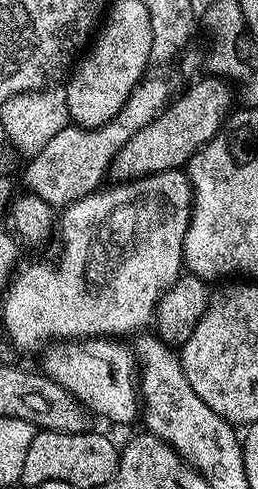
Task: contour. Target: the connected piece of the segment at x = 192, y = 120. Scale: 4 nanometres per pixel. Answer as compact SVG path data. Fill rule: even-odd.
M217 77L205 78L196 80L179 99L178 96L171 98L155 119L128 137L110 166L108 175L111 180L138 179L156 171L176 171L189 164L190 158L222 128L232 111L231 84Z

